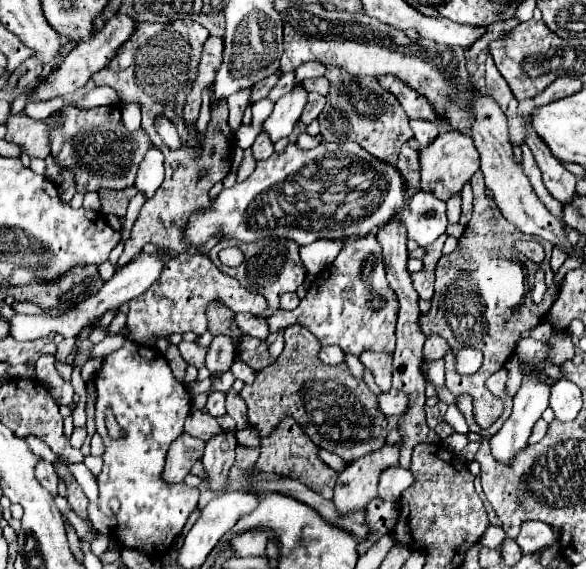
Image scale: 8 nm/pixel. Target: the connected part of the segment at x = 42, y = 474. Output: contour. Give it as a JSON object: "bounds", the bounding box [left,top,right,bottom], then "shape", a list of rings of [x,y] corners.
{"bounds":[37,461,59,497],"shape":[[[41,461],[41,465],[37,465],[37,479],[53,497],[57,497],[57,479],[59,477],[57,477],[57,471],[51,463]]]}

